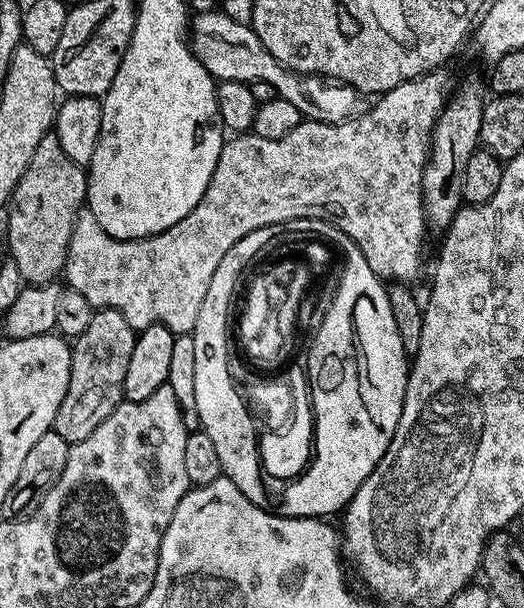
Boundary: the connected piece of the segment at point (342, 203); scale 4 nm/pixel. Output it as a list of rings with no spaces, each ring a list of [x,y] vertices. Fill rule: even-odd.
[[[434,71],[425,73],[422,77],[405,81],[394,89],[388,89],[384,95],[378,96],[374,100],[377,102],[374,103],[370,113],[362,112],[352,121],[332,125],[322,121],[302,119],[299,127],[295,127],[295,131],[291,131],[291,135],[283,135],[283,139],[263,139],[252,131],[244,135],[230,136],[219,151],[219,163],[215,163],[215,171],[211,175],[211,183],[207,187],[207,191],[203,191],[203,199],[199,199],[199,203],[195,203],[193,210],[187,215],[183,215],[183,219],[179,219],[179,223],[175,223],[175,227],[171,227],[159,235],[151,235],[138,241],[115,239],[111,235],[107,235],[107,231],[103,231],[103,227],[99,227],[99,219],[95,219],[95,215],[91,215],[88,207],[82,208],[77,215],[75,227],[71,231],[69,250],[65,260],[64,280],[69,280],[66,281],[68,288],[79,291],[79,295],[83,295],[83,299],[87,299],[87,303],[91,303],[94,310],[114,309],[119,311],[119,315],[123,315],[123,319],[127,319],[127,323],[131,323],[131,327],[135,331],[146,329],[152,325],[165,325],[174,335],[192,333],[195,323],[199,319],[199,307],[203,307],[203,298],[207,296],[207,287],[211,287],[215,267],[219,267],[219,263],[223,263],[223,255],[227,255],[227,251],[231,251],[231,247],[235,247],[235,243],[239,243],[239,239],[243,239],[247,235],[251,235],[251,231],[259,231],[263,227],[285,226],[287,222],[299,219],[315,219],[316,221],[326,221],[328,225],[333,225],[339,231],[343,231],[343,235],[351,238],[359,247],[359,251],[363,251],[363,259],[367,259],[367,267],[371,267],[371,271],[375,271],[375,275],[380,277],[382,282],[413,283],[413,280],[420,275],[421,264],[425,261],[427,222],[421,188],[423,187],[425,164],[429,161],[429,142],[433,140],[433,128],[450,96],[451,84],[449,85],[448,75],[445,74],[445,71]]]

